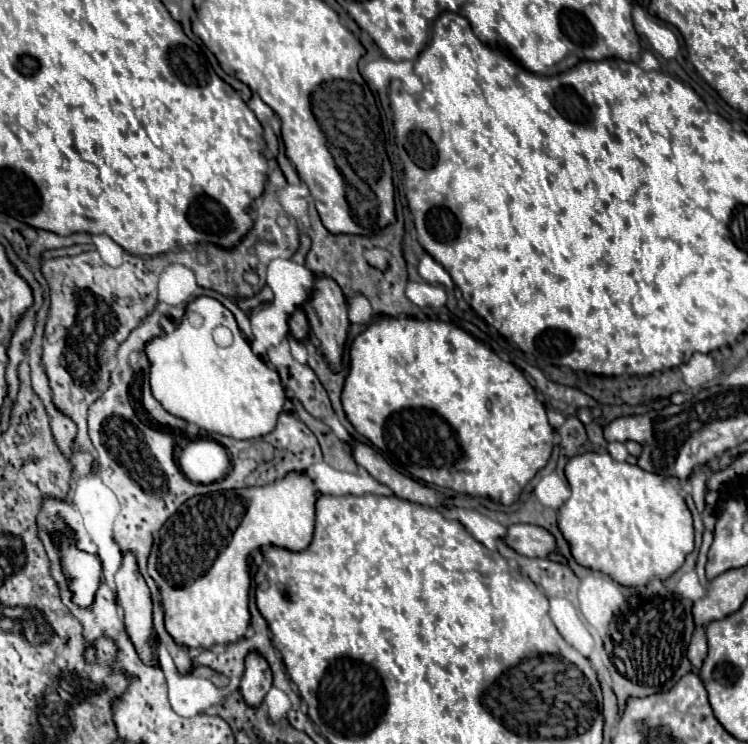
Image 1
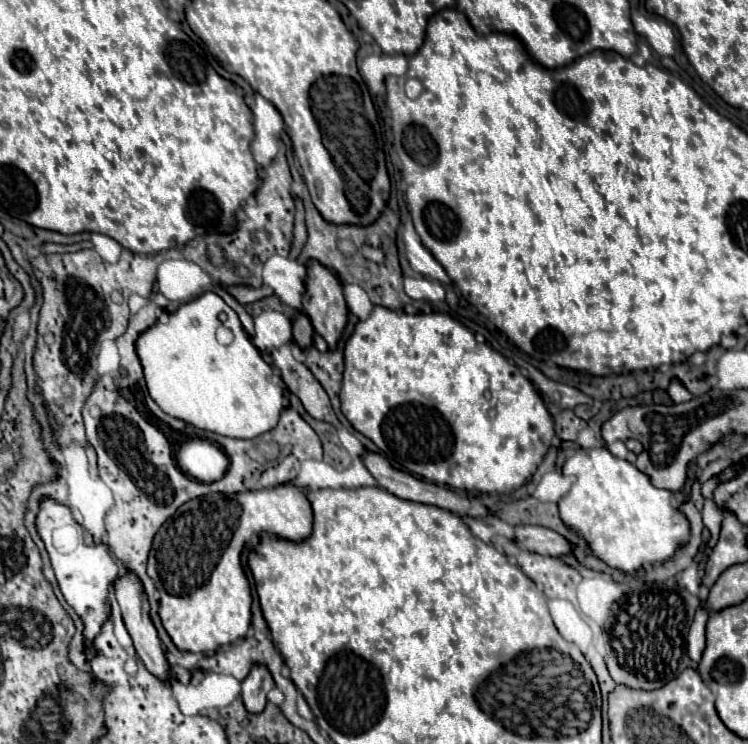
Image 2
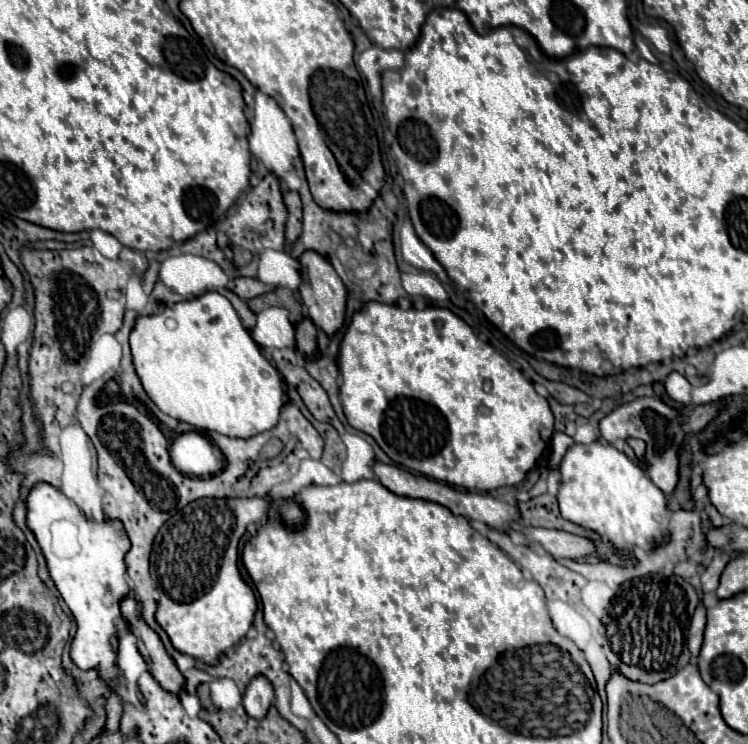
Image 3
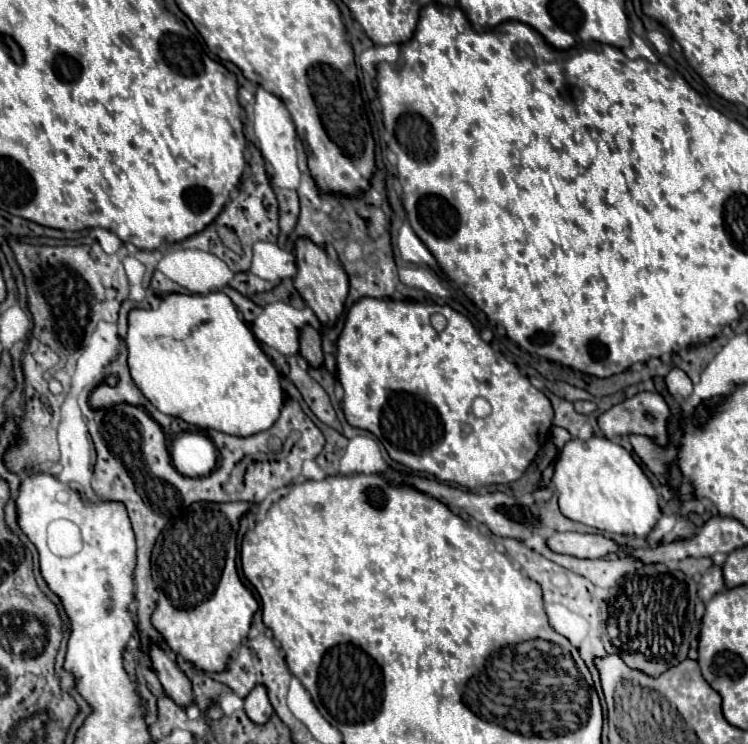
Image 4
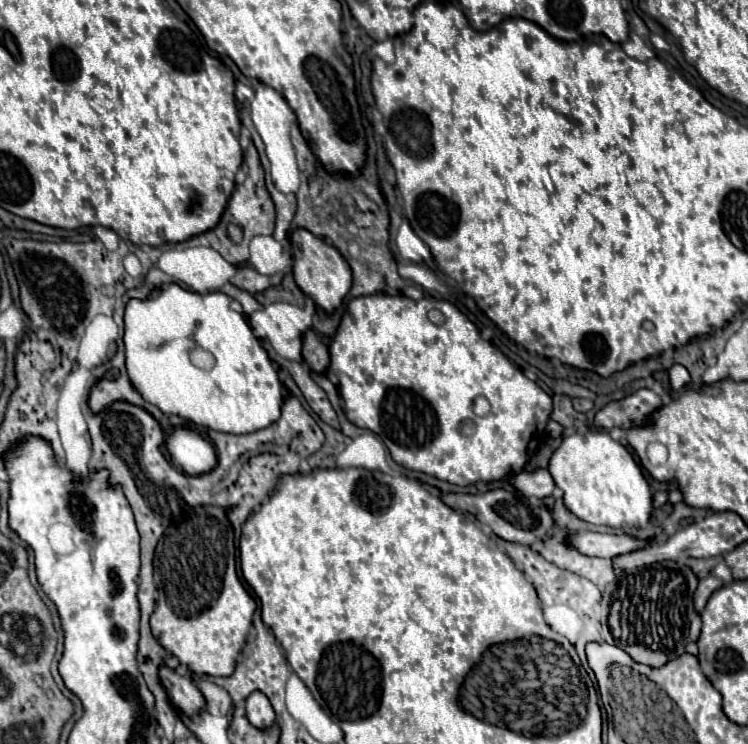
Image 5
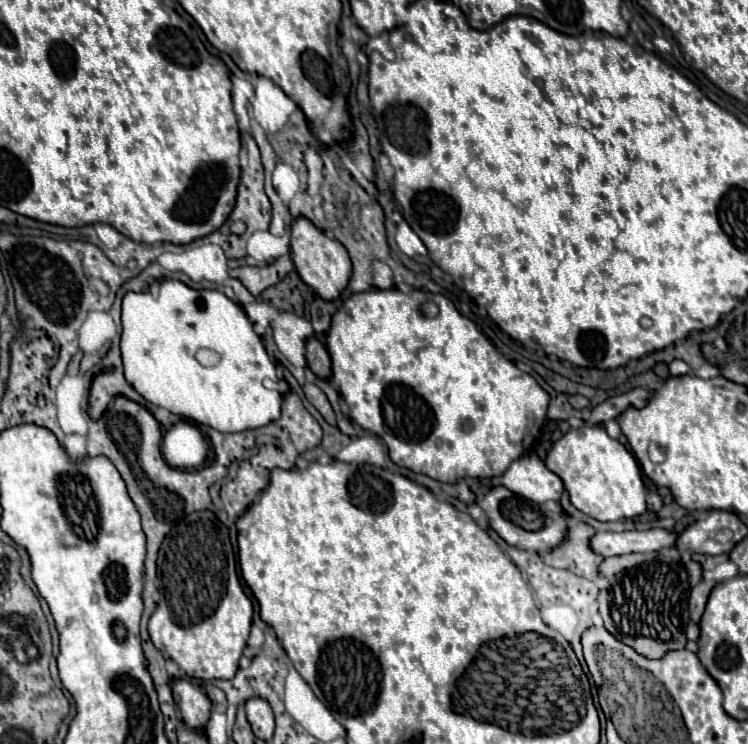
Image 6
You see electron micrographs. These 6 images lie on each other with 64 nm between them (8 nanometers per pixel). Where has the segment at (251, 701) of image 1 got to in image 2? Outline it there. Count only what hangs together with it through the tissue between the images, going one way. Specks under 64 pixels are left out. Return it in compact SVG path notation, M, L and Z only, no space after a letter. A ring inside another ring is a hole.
M254 664L248 676L242 680L242 702L248 712L262 712L266 706L266 694L274 688L272 674L264 664Z

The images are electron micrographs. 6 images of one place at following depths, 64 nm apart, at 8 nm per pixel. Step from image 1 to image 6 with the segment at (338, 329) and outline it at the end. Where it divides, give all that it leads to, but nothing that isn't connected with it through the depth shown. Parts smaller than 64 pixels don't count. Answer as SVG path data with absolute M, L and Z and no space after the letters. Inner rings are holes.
M300 218L294 220L292 230L290 230L290 248L292 248L292 262L296 266L296 272L300 280L322 300L334 302L340 298L340 294L346 290L350 276L352 276L352 266L350 258L346 254L346 248L328 238L324 232L314 228L314 224L308 224L308 220Z

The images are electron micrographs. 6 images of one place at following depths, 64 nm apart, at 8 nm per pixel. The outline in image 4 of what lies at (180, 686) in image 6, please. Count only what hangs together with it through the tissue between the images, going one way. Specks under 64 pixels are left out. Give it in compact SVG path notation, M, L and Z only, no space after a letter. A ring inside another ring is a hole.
M148 640L148 642L144 642L144 646L150 656L152 670L156 672L164 692L168 696L172 696L172 700L176 700L176 704L180 704L180 706L190 704L192 702L192 686L190 686L190 680L178 668L178 664L174 660L170 660L166 656L166 652L156 642Z

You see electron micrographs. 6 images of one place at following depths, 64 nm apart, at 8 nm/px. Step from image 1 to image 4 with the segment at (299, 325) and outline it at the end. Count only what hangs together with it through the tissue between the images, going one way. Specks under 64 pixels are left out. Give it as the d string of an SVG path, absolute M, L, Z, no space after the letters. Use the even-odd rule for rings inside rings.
M310 324L302 326L302 330L300 330L300 354L310 366L314 366L314 368L322 366L320 334Z

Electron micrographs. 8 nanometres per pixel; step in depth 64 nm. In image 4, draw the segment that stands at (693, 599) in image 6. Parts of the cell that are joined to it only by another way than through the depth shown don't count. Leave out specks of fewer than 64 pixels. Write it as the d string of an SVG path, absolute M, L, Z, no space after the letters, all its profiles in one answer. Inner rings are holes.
M712 564L712 568L702 576L698 584L698 596L700 600L710 600L714 594L724 590L724 580L722 580L722 566Z

